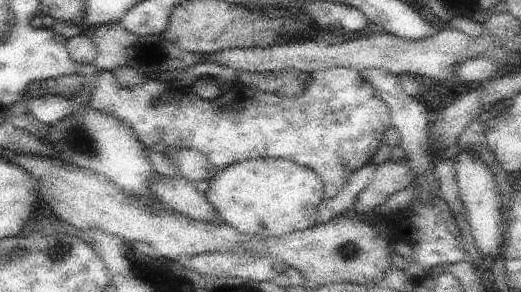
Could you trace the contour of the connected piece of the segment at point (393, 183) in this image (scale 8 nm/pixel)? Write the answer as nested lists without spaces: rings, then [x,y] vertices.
[[[407,158],[402,163],[386,160],[377,166],[372,181],[357,195],[352,210],[358,216],[370,213],[375,207],[384,203],[392,193],[411,185],[413,179],[413,171]]]

